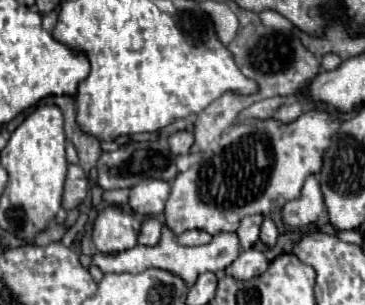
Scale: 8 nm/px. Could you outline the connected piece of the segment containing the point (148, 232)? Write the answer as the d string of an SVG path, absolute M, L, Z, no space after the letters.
M145 218L141 222L137 242L145 246L155 246L159 242L159 236L161 236L161 222L157 218Z

